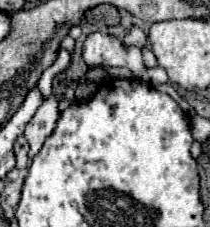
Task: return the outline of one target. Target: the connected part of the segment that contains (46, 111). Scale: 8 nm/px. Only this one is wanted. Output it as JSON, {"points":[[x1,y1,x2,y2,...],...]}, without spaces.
{"points":[[50,95,42,107,34,113,34,117,26,123,24,127,24,137,30,145,30,151,28,151,28,157,32,159,40,149,42,149,42,143,46,141,46,137,54,131,56,127,56,121,60,117,60,109,58,109,58,103,64,99,64,95]]}

